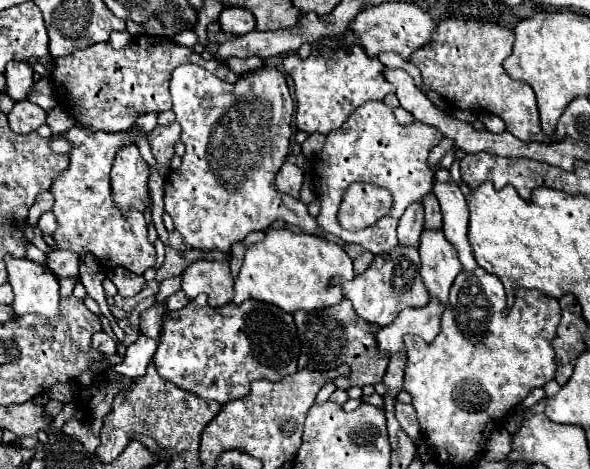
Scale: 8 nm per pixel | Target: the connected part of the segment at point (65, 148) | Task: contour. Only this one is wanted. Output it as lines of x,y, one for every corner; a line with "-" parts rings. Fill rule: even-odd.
53,136
51,138
51,150
53,152
59,152
59,154
67,154
67,152
73,150
73,144
69,140
61,138
61,136

